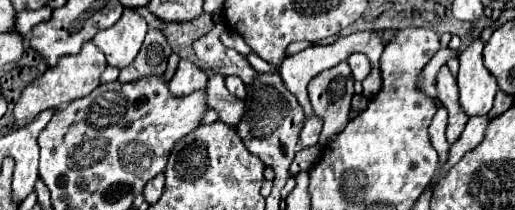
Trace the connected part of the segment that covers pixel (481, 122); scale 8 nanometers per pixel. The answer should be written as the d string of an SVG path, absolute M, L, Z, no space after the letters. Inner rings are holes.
M470 117L470 121L466 123L466 129L462 131L460 139L450 147L450 159L448 159L448 167L444 167L444 173L454 163L458 163L468 151L472 151L474 147L478 147L482 143L488 121L490 121L490 117Z

